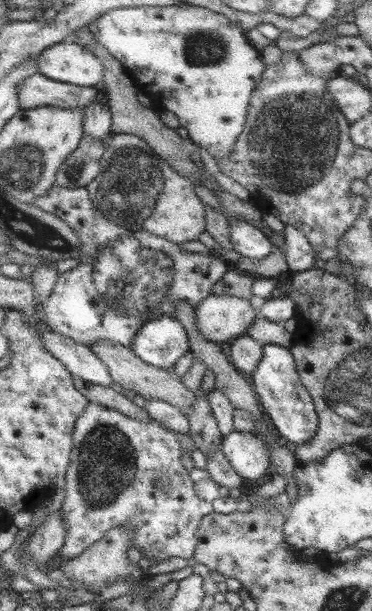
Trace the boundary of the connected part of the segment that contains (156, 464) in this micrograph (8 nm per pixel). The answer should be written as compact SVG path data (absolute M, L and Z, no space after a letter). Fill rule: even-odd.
M92 402L75 433L73 464L62 507L70 535L60 551L62 559L80 557L122 525L136 527L137 549L154 563L172 557L195 557L201 543L202 521L214 513L214 503L197 492L197 483L185 467L184 454L180 436L162 422L154 418L143 422ZM165 477L171 480L168 490L161 487Z

